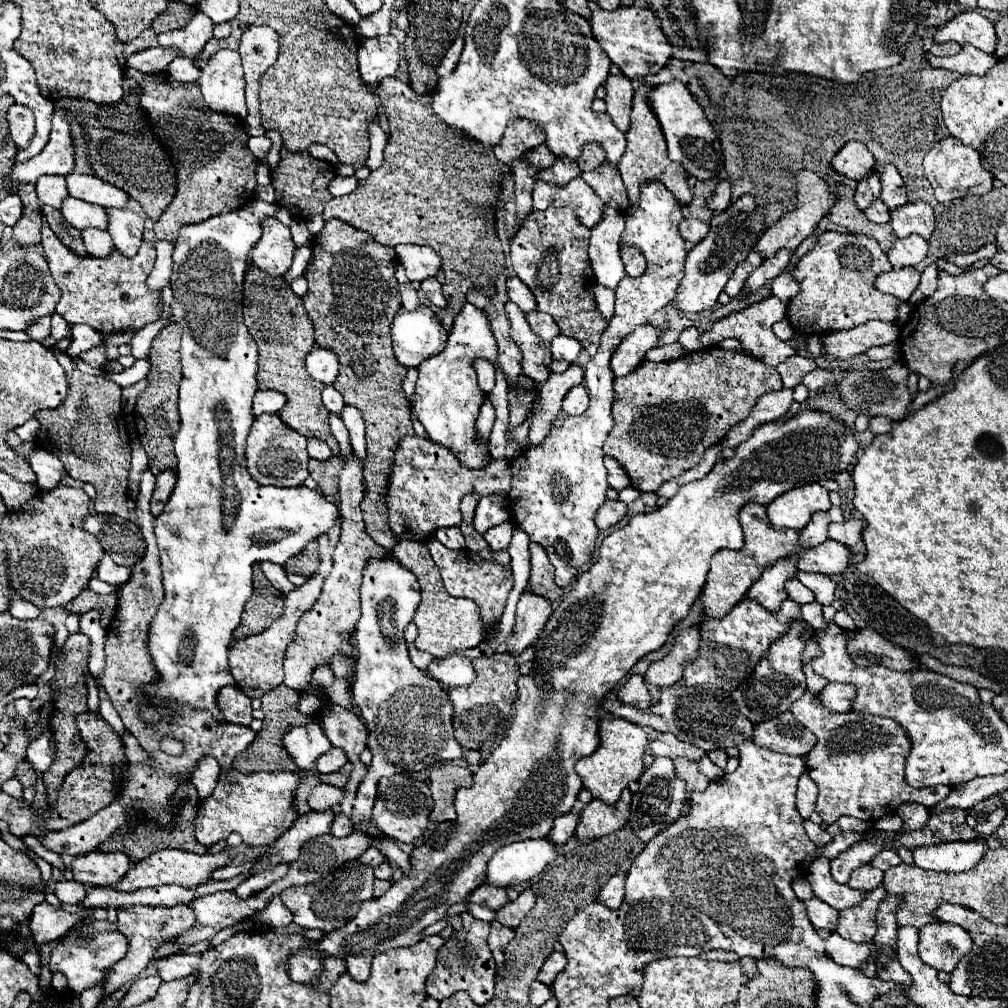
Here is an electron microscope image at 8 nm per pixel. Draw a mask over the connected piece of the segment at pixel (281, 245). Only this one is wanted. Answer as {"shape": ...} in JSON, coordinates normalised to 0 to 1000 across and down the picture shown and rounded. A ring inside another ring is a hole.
{"shape":[[[273,216],[261,220],[259,238],[249,248],[249,262],[257,268],[263,268],[267,274],[281,276],[289,268],[293,252],[293,242],[289,230]]]}

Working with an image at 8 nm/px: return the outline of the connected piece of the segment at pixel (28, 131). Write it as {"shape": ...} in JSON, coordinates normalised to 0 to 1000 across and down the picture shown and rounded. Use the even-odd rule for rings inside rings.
{"shape":[[[13,103],[7,109],[7,119],[9,119],[9,129],[11,137],[17,145],[17,149],[25,149],[35,133],[35,117],[33,111],[27,105],[17,105]]]}

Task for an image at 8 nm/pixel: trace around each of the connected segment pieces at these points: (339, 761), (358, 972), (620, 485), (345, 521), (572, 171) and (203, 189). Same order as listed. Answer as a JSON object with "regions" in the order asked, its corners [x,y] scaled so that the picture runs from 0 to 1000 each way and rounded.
{"regions":[[[[330,740],[328,744],[324,744],[322,748],[318,748],[318,750],[314,752],[314,766],[320,766],[320,768],[334,766],[342,756],[344,756],[342,746]]],[[[801,407],[781,419],[763,419],[753,423],[735,442],[731,442],[727,454],[711,458],[699,474],[676,482],[658,504],[630,510],[618,524],[600,532],[592,558],[586,560],[586,563],[570,577],[568,585],[549,605],[545,617],[533,633],[529,665],[513,677],[515,687],[511,694],[511,712],[503,730],[487,746],[487,750],[475,758],[469,770],[469,780],[463,784],[453,784],[453,813],[436,817],[434,823],[422,833],[420,841],[410,843],[408,867],[392,875],[378,891],[360,895],[348,915],[332,925],[326,925],[314,935],[314,942],[342,950],[344,964],[352,972],[360,974],[366,970],[368,952],[374,944],[414,937],[414,927],[420,921],[438,913],[447,897],[459,895],[465,885],[477,879],[481,873],[483,855],[495,839],[525,831],[541,831],[549,821],[549,813],[563,808],[572,794],[576,772],[570,766],[570,756],[576,750],[588,748],[594,738],[592,702],[596,700],[600,688],[616,677],[634,653],[656,643],[666,623],[682,611],[686,599],[697,585],[705,552],[715,544],[737,544],[737,526],[733,522],[733,508],[737,500],[747,496],[761,502],[781,486],[822,476],[830,468],[842,466],[850,448],[852,440],[848,433],[844,433],[838,423],[822,411]]],[[[600,454],[600,464],[602,464],[602,474],[604,474],[604,482],[606,484],[610,484],[612,488],[614,486],[618,486],[620,482],[624,482],[626,480],[626,476],[624,476],[624,472],[620,470],[620,466],[618,466],[618,462],[610,456],[610,454]]],[[[342,454],[342,462],[338,466],[338,476],[336,476],[336,486],[338,486],[338,496],[336,496],[336,506],[338,506],[338,532],[330,548],[330,565],[322,573],[320,587],[295,617],[293,633],[285,641],[281,663],[283,663],[283,681],[291,685],[303,685],[307,681],[307,673],[313,661],[320,661],[328,655],[328,651],[336,645],[340,649],[348,649],[350,641],[346,637],[348,627],[354,621],[354,615],[358,611],[356,605],[356,581],[358,581],[358,565],[362,558],[370,554],[380,554],[384,546],[366,534],[362,526],[362,518],[358,512],[358,496],[360,496],[360,462],[354,454]]],[[[551,159],[551,163],[545,169],[537,169],[533,173],[533,181],[545,181],[547,185],[563,185],[564,179],[572,177],[576,173],[574,165],[564,159]]],[[[132,67],[124,69],[124,77],[140,87],[138,103],[148,115],[152,133],[168,147],[168,155],[176,169],[174,196],[154,220],[156,238],[172,240],[180,224],[235,208],[253,196],[255,157],[245,145],[247,133],[239,117],[207,109],[203,101],[199,101],[195,81],[182,83],[172,79],[166,71],[140,73]]]]}

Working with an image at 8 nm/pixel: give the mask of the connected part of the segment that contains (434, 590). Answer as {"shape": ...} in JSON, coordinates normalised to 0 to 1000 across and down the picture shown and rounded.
{"shape":[[[398,536],[392,544],[390,544],[390,552],[402,560],[416,575],[418,581],[418,599],[414,601],[412,613],[410,617],[416,623],[416,631],[412,635],[412,641],[420,647],[430,649],[432,653],[441,653],[447,647],[459,647],[463,643],[469,643],[473,639],[477,639],[483,633],[483,623],[479,619],[477,607],[473,605],[471,597],[465,593],[449,593],[447,589],[443,589],[438,571],[436,571],[436,563],[432,562],[424,542],[420,538],[410,538],[410,536]]]}

